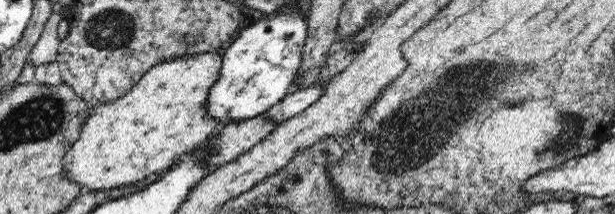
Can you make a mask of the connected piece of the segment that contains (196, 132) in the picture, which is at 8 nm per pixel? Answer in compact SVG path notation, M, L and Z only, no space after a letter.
M217 49L163 61L146 71L127 95L97 107L91 106L77 141L63 156L62 175L80 185L83 191L107 191L133 185L149 175L166 171L185 152L201 146L218 125L216 119L206 114L206 99L209 89L219 79L221 55L222 51Z

